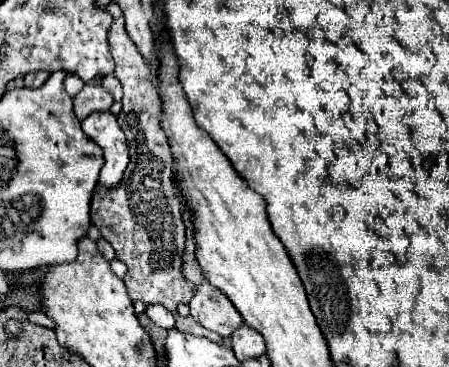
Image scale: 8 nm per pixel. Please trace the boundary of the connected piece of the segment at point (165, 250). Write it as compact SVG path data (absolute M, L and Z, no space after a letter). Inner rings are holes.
M120 45L118 49L110 49L110 53L116 61L114 75L118 77L118 81L122 83L122 89L124 89L122 111L118 113L118 123L120 123L122 131L126 133L126 141L130 147L130 163L128 163L128 169L124 171L120 185L116 185L112 189L96 187L96 191L92 195L92 205L90 205L90 219L100 229L102 237L114 247L116 259L120 259L128 267L128 273L124 275L124 283L126 283L130 299L132 301L144 301L144 303L160 303L174 315L176 329L210 339L210 335L217 334L204 329L202 325L198 325L191 316L180 317L176 311L178 303L190 301L192 287L180 275L180 257L184 251L184 223L180 219L180 207L182 205L180 205L176 191L174 191L174 185L172 185L174 159L170 155L170 145L168 145L164 131L160 129L158 89L152 81L150 69L148 69L146 61L142 59L142 55L138 53L136 45Z

